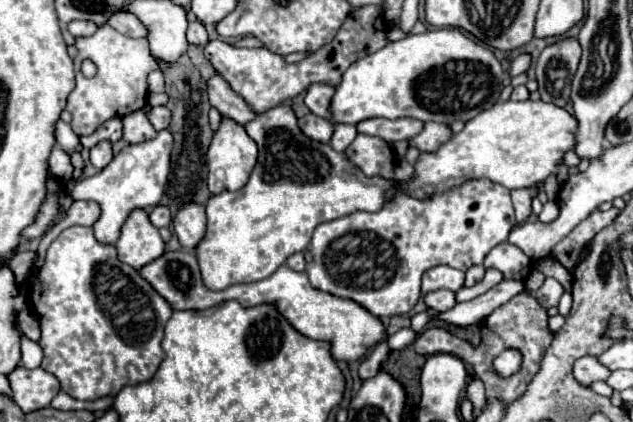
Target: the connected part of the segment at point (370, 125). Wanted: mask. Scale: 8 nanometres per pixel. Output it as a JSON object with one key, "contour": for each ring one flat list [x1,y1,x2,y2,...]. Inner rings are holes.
{"contour":[[403,117,403,119,395,119,395,121,391,121,391,119,371,119,371,121,361,121,357,125,357,131,381,137,387,143,395,143,395,141,415,137,417,133,421,133,423,125,425,125,423,121,411,119,411,117]]}

